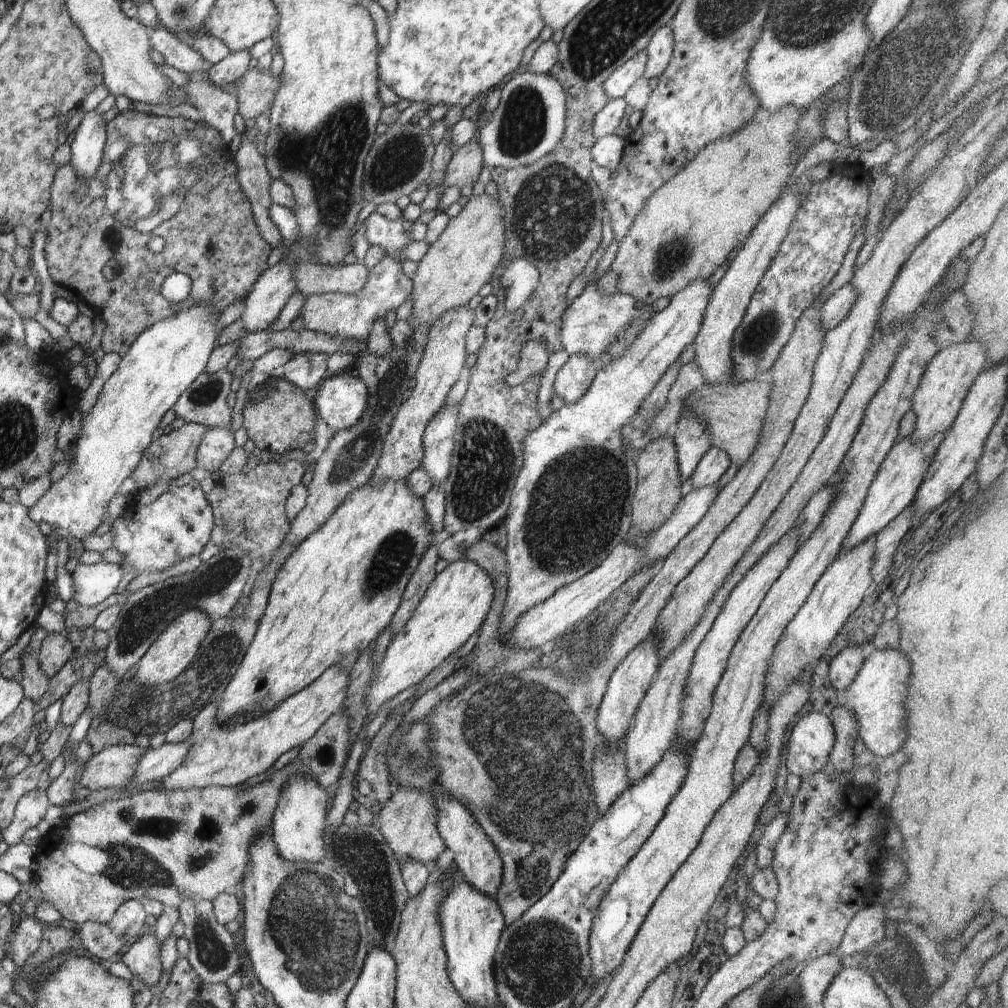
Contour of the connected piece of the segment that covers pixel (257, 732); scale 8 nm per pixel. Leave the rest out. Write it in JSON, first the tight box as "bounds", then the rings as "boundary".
{"bounds":[160,665,348,791],"boundary":[[[338,665],[331,666],[315,682],[306,686],[306,688],[300,690],[297,694],[286,698],[272,711],[264,712],[262,716],[240,724],[232,731],[220,727],[217,721],[216,705],[210,704],[206,706],[192,721],[193,732],[190,740],[193,746],[189,749],[186,761],[177,770],[174,770],[174,772],[160,780],[161,788],[164,791],[188,791],[189,789],[203,790],[210,786],[236,787],[242,785],[253,776],[265,773],[269,768],[273,767],[282,754],[290,749],[296,749],[306,744],[335,713],[341,710],[347,696],[348,686],[348,670]]]}

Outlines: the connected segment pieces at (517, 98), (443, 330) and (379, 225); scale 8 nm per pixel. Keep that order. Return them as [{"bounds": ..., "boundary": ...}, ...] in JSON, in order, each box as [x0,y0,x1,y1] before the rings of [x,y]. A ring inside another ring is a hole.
[{"bounds":[476,70,565,169],"boundary":[[[531,70],[516,74],[501,90],[498,107],[476,136],[483,152],[483,164],[489,169],[516,169],[537,162],[554,150],[562,139],[565,130],[564,92],[548,73]]]},{"bounds":[372,305,474,481],"boundary":[[[464,305],[447,310],[431,324],[425,351],[415,376],[416,386],[410,398],[398,409],[392,421],[378,464],[373,470],[372,481],[406,479],[413,470],[423,464],[423,432],[429,425],[430,419],[445,404],[450,389],[458,382],[468,355],[465,338],[469,328],[473,325],[473,320],[474,310]]]},{"bounds":[363,211,414,264],"boundary":[[[374,211],[363,222],[366,240],[371,245],[378,245],[388,250],[390,258],[396,259],[400,264],[405,259],[400,256],[402,248],[412,242],[408,237],[409,230],[414,222],[402,218],[400,220],[389,221],[380,213]]]}]

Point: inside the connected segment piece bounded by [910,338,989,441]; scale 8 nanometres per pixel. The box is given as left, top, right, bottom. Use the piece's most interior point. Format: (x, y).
(948, 378)

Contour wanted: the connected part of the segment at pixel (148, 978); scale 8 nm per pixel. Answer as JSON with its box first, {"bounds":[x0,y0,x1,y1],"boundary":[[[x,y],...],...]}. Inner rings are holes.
{"bounds":[122,931,163,990],"boundary":[[[153,931],[142,935],[135,943],[126,949],[122,962],[130,969],[140,982],[154,990],[163,972],[161,944],[155,938]]]}

